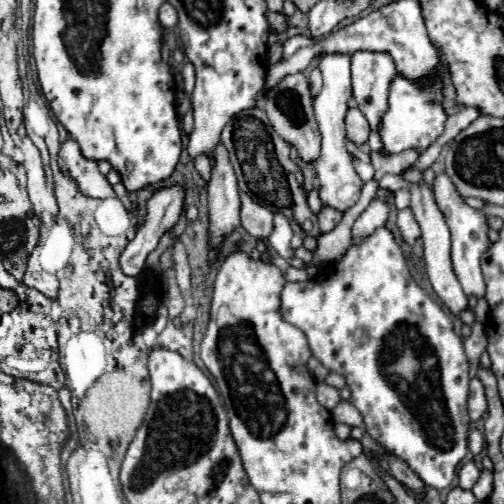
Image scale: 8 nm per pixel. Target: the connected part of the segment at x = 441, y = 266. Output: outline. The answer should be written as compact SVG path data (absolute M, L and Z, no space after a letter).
M408 168L404 172L404 178L412 184L412 212L422 228L422 240L424 240L424 264L426 264L426 272L428 272L428 278L430 278L430 284L434 288L434 292L438 294L438 298L454 312L454 314L460 314L466 304L468 304L468 298L464 294L464 290L460 288L460 282L456 280L456 274L452 272L452 260L450 260L450 232L448 232L448 226L446 226L446 220L444 220L444 214L440 212L440 208L436 208L436 200L434 200L434 194L430 188L426 188L422 182L420 182L420 172L418 170L412 170Z

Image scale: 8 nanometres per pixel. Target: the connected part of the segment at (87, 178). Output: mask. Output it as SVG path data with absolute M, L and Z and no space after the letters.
M68 138L62 142L58 152L58 166L60 170L76 182L78 190L88 198L110 198L114 196L112 186L108 184L106 176L98 172L98 166L94 160L88 160L82 156L80 146L76 140Z

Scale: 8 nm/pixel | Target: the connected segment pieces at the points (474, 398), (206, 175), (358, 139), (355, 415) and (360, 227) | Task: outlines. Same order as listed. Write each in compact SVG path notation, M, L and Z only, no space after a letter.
M478 378L470 380L470 396L468 396L468 418L470 422L476 422L486 412L486 398L484 398L484 386Z
M200 155L193 160L198 173L208 182L211 177L211 164L208 156Z
M350 108L346 114L346 138L354 144L364 144L368 142L370 134L370 124L364 118L364 114L358 108Z
M344 400L332 410L332 420L348 424L348 426L362 426L360 412L350 402L344 402Z
M372 200L370 206L358 216L352 226L352 242L360 242L362 238L370 236L376 228L384 226L390 214L390 206L382 200Z

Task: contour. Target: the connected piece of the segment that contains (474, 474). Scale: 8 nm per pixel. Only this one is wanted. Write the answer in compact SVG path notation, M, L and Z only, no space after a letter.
M470 460L470 462L462 464L462 468L458 470L458 484L460 484L462 488L470 490L470 488L476 484L478 476L480 476L480 470L478 470L476 464Z

